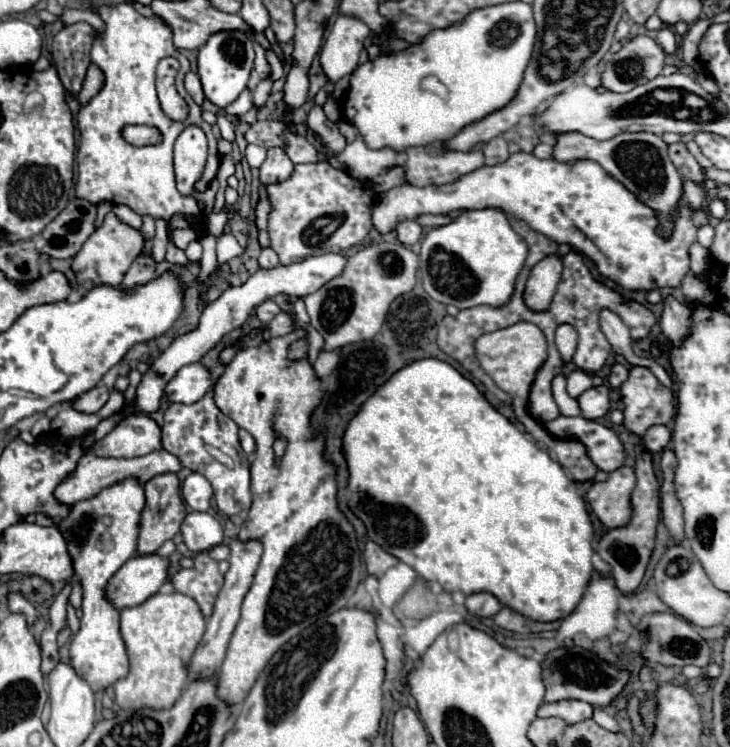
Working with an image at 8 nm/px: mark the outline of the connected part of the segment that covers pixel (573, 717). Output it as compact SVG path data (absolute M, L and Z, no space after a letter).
M558 700L552 704L542 704L538 710L540 718L548 716L558 716L566 724L578 724L582 720L592 718L592 706L582 700Z

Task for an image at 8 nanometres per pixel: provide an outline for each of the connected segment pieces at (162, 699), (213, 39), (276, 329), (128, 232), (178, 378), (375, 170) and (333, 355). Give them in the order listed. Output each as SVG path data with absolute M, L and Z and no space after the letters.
M172 592L172 594L154 594L146 602L134 606L134 608L124 608L120 612L120 634L126 644L126 652L130 658L130 674L114 684L116 692L116 704L122 710L140 710L140 708L152 708L152 710L166 710L174 706L174 702L180 698L182 688L188 682L188 668L186 664L190 662L198 642L202 640L206 630L206 620L202 612L198 610L198 604L184 594Z
M222 30L218 34L212 34L198 54L198 76L204 86L206 98L220 108L232 104L246 88L252 72L252 64L254 64L254 50L252 50L252 40L246 32Z
M280 312L270 324L268 324L268 332L272 336L284 336L288 332L294 330L294 314L292 312Z
M108 212L104 222L94 230L94 234L84 242L82 250L74 256L72 268L76 272L76 284L80 288L94 288L98 284L108 284L108 286L120 286L126 270L134 262L134 258L142 252L144 248L144 236L140 230L124 224L114 212Z
M190 364L178 370L178 374L166 384L164 394L170 402L194 404L208 392L212 384L214 378L208 368L204 368L202 364Z
M358 136L340 154L328 156L328 164L338 170L346 170L352 178L356 178L360 182L366 182L366 180L372 180L374 176L382 174L390 166L396 166L398 154L390 148L370 150Z
M338 348L338 350L324 350L324 352L320 352L320 356L318 356L316 364L314 364L316 374L318 374L320 378L328 376L328 374L336 368L338 358L340 358L340 348Z

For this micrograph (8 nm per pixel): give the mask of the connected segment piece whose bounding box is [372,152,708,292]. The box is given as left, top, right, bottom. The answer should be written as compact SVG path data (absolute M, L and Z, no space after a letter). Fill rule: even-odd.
M516 152L496 166L482 166L446 186L418 188L404 184L392 188L378 196L372 210L372 222L378 232L386 234L394 230L400 220L414 220L420 214L450 214L474 208L502 208L506 214L522 218L532 230L588 256L602 276L630 292L666 286L680 288L682 278L690 270L688 248L696 242L698 228L708 224L708 214L704 210L694 210L686 200L680 200L672 212L672 234L664 238L656 232L660 222L654 210L638 202L638 198L634 198L616 178L610 178L598 162L578 160L566 164L540 160L524 152ZM580 218L584 220L584 232L574 224Z

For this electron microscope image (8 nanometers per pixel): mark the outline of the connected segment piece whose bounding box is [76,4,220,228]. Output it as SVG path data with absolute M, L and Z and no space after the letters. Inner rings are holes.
M130 4L100 6L98 14L106 26L102 34L96 34L90 56L92 56L92 62L104 74L104 86L78 112L80 146L76 154L76 162L78 162L76 196L92 204L98 204L98 202L126 204L134 212L150 214L154 218L170 220L172 214L184 214L192 222L192 226L198 228L202 224L202 214L198 210L196 200L182 196L176 188L174 162L170 164L174 140L190 124L196 124L198 128L202 128L208 138L208 160L206 160L202 178L194 184L196 192L206 190L210 180L216 176L220 166L220 156L216 150L216 138L210 130L210 124L202 120L202 108L184 90L184 76L190 70L188 58L182 52L178 52L178 48L172 44L172 28L160 16L146 18L138 14ZM166 56L176 56L180 62L175 84L178 93L190 108L190 118L186 120L186 124L166 118L166 114L160 110L160 104L158 104L154 74L156 74L158 62ZM126 124L152 124L154 128L160 130L162 142L154 146L140 146L140 148L128 144L122 138L122 128Z

